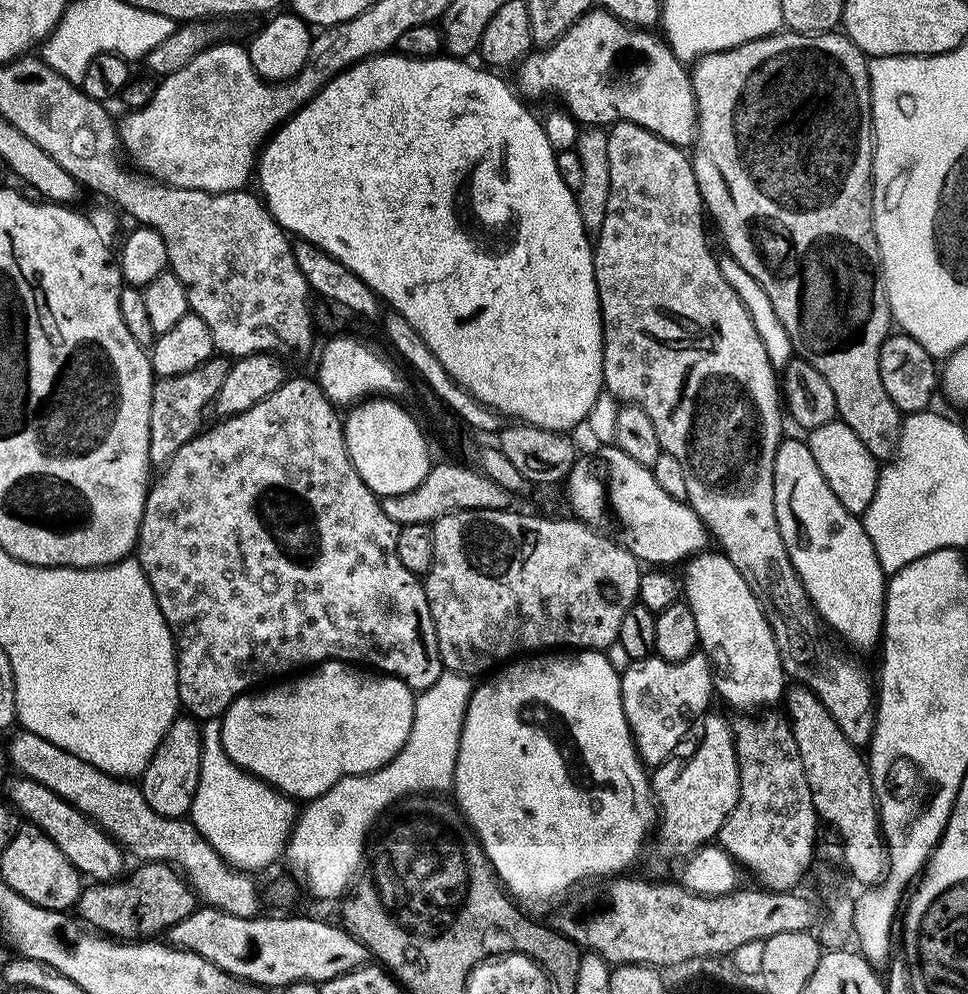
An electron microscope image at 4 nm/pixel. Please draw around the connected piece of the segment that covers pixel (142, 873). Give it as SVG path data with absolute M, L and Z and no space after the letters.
M144 862L129 880L92 882L81 891L74 908L87 927L121 942L140 942L167 933L182 918L196 911L198 897L191 884L173 865Z

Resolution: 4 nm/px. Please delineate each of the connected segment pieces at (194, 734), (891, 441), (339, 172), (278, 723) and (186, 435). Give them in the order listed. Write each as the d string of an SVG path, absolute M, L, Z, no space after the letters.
M187 714L177 715L165 730L164 737L158 742L138 780L146 802L150 802L150 810L175 820L191 813L200 781L202 756L201 725Z
M781 30L772 36L763 36L757 40L746 42L737 48L711 52L699 57L691 65L692 89L696 99L696 142L690 152L692 169L698 182L698 190L704 199L707 213L716 219L720 226L720 234L724 238L727 255L737 260L766 290L770 298L770 306L774 306L774 314L778 314L782 326L786 326L786 334L790 334L795 355L801 360L810 362L822 378L834 390L836 415L843 424L850 426L862 446L870 450L877 461L884 462L895 456L900 447L900 426L902 414L890 402L890 394L886 394L886 386L882 386L882 374L878 370L878 354L882 350L882 342L893 327L892 311L888 305L888 295L884 289L884 276L880 273L880 251L874 234L872 221L872 154L874 137L872 134L872 95L870 94L870 74L868 73L869 57L865 56L848 36L839 31L794 32Z
M381 54L351 64L268 137L258 157L259 191L269 214L285 232L318 246L358 274L391 311L402 314L402 318L422 334L426 346L438 354L438 362L442 362L474 398L513 421L568 432L575 424L583 425L587 421L590 406L594 406L604 388L604 327L594 278L594 244L583 228L576 193L568 189L566 182L562 182L562 174L558 174L556 152L547 141L545 125L536 121L535 114L527 108L529 105L517 95L509 81L508 85L500 77L503 75L468 63L472 62L447 54L431 56L429 60Z
M326 660L323 664L315 665L314 670L305 671L300 675L268 686L273 686L273 688L265 687L263 690L252 690L240 696L225 710L220 724L222 746L226 750L228 757L240 769L244 772L249 772L251 776L256 776L258 779L266 781L271 788L277 788L278 791L283 792L289 798L295 798L300 802L307 802L315 796L322 795L326 790L330 790L330 786L334 786L344 776L357 776L363 772L373 772L376 768L380 768L383 764L393 760L398 754L398 750L406 742L406 738L412 729L416 696L414 695L413 689L408 688L406 682L399 680L397 676L385 676L375 670L365 670L355 663L345 662L343 660Z
M213 358L200 368L190 370L190 374L165 376L153 383L150 402L150 458L153 465L168 464L170 458L174 458L174 454L178 454L182 446L186 446L186 442L198 435L205 423L204 411L213 407L213 401L222 389L229 367L227 359Z

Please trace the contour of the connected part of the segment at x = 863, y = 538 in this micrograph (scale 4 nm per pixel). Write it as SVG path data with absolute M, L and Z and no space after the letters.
M803 439L780 441L774 462L774 510L790 562L794 562L817 614L833 633L839 636L840 632L845 645L853 644L848 645L853 649L877 647L884 630L884 567L878 562L863 519L838 502Z

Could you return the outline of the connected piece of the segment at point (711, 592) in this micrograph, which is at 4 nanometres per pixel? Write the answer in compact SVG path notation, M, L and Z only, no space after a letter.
M705 550L689 559L683 565L682 596L694 610L694 622L698 622L699 647L714 673L714 692L726 700L736 710L768 710L771 704L779 705L786 691L786 673L782 666L782 658L778 654L778 646L774 642L774 634L764 617L758 598L750 590L746 578L738 574L738 570L719 551Z

